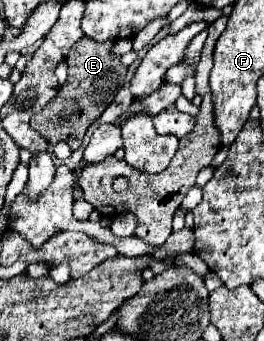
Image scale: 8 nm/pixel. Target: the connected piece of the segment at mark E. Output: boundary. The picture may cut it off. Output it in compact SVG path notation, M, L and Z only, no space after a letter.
M86 36L70 48L66 62L70 66L68 80L62 84L58 96L42 112L32 116L32 128L40 132L50 144L64 140L72 150L78 150L88 126L102 116L116 92L124 86L128 68L120 62L120 56L112 52L112 42L94 42Z

